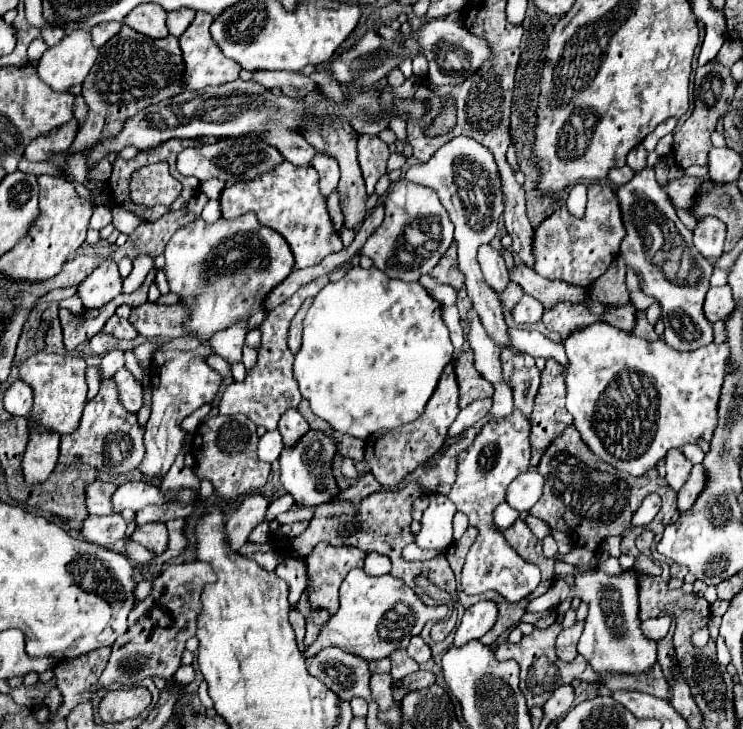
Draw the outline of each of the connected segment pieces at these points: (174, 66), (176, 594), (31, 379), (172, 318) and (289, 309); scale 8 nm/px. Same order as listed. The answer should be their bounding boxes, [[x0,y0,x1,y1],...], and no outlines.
[[71,25,183,151],[101,563,215,687],[21,353,87,435],[129,303,187,339],[219,277,329,431]]

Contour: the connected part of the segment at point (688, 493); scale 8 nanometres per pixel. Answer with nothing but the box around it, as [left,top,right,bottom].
[677,465,705,513]

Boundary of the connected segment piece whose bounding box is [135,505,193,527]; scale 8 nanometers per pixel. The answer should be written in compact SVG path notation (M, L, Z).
M173 505L173 507L145 507L135 515L135 527L141 527L149 521L163 521L167 523L169 519L179 519L179 517L187 517L193 513L193 507L181 507L181 505Z

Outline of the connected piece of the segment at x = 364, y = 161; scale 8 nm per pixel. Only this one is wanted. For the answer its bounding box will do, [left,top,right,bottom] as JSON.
[359,135,389,195]

